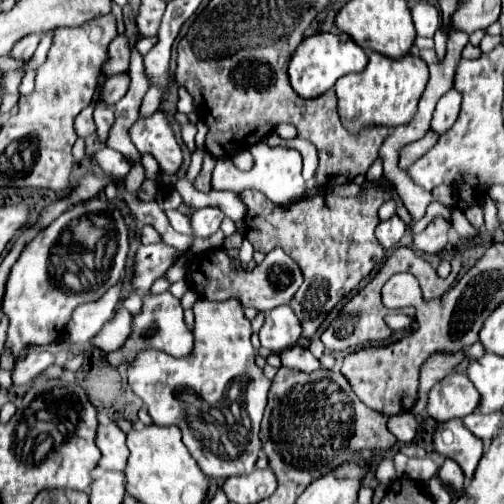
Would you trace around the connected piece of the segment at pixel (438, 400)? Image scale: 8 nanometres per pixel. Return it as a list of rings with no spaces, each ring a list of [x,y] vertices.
[[[450,373],[436,383],[428,397],[428,415],[436,421],[462,419],[474,413],[480,405],[480,393],[462,373]]]

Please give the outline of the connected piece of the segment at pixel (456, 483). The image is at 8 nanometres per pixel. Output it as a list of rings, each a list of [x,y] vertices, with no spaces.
[[[444,459],[442,467],[438,469],[438,477],[448,489],[452,489],[456,493],[462,491],[462,487],[464,487],[464,473],[462,473],[460,465],[452,459]]]

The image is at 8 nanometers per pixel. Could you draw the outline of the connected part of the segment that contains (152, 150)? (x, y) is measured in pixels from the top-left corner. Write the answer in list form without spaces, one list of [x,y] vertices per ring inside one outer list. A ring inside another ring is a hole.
[[[158,109],[150,117],[138,117],[130,127],[130,139],[138,153],[154,155],[162,175],[176,175],[182,167],[182,147],[174,137],[166,111]]]

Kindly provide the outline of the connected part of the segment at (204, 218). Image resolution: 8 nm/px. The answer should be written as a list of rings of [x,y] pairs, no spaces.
[[[204,207],[204,209],[194,211],[194,215],[190,217],[194,237],[208,239],[210,235],[214,235],[220,229],[222,219],[224,219],[224,213],[216,207]]]

